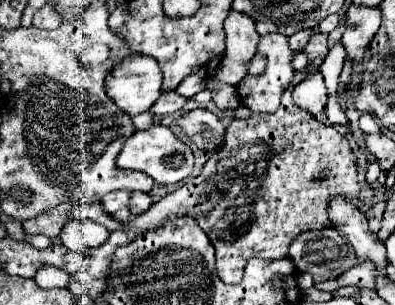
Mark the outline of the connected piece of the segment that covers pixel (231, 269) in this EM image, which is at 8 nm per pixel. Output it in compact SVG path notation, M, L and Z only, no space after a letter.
M321 56L308 63L304 71L295 73L275 114L253 114L247 122L233 120L225 132L225 142L209 154L201 174L165 194L147 212L131 216L129 222L119 222L103 210L101 202L59 204L45 210L41 216L25 220L23 230L27 234L57 238L67 220L89 218L113 232L157 228L163 218L171 214L191 216L211 238L215 246L217 274L225 284L239 284L251 258L285 258L291 242L301 232L331 226L327 208L333 198L343 198L357 206L361 194L357 156L347 136L343 136L335 126L327 126L307 112L301 112L301 108L293 104L293 88L318 71L324 59Z

